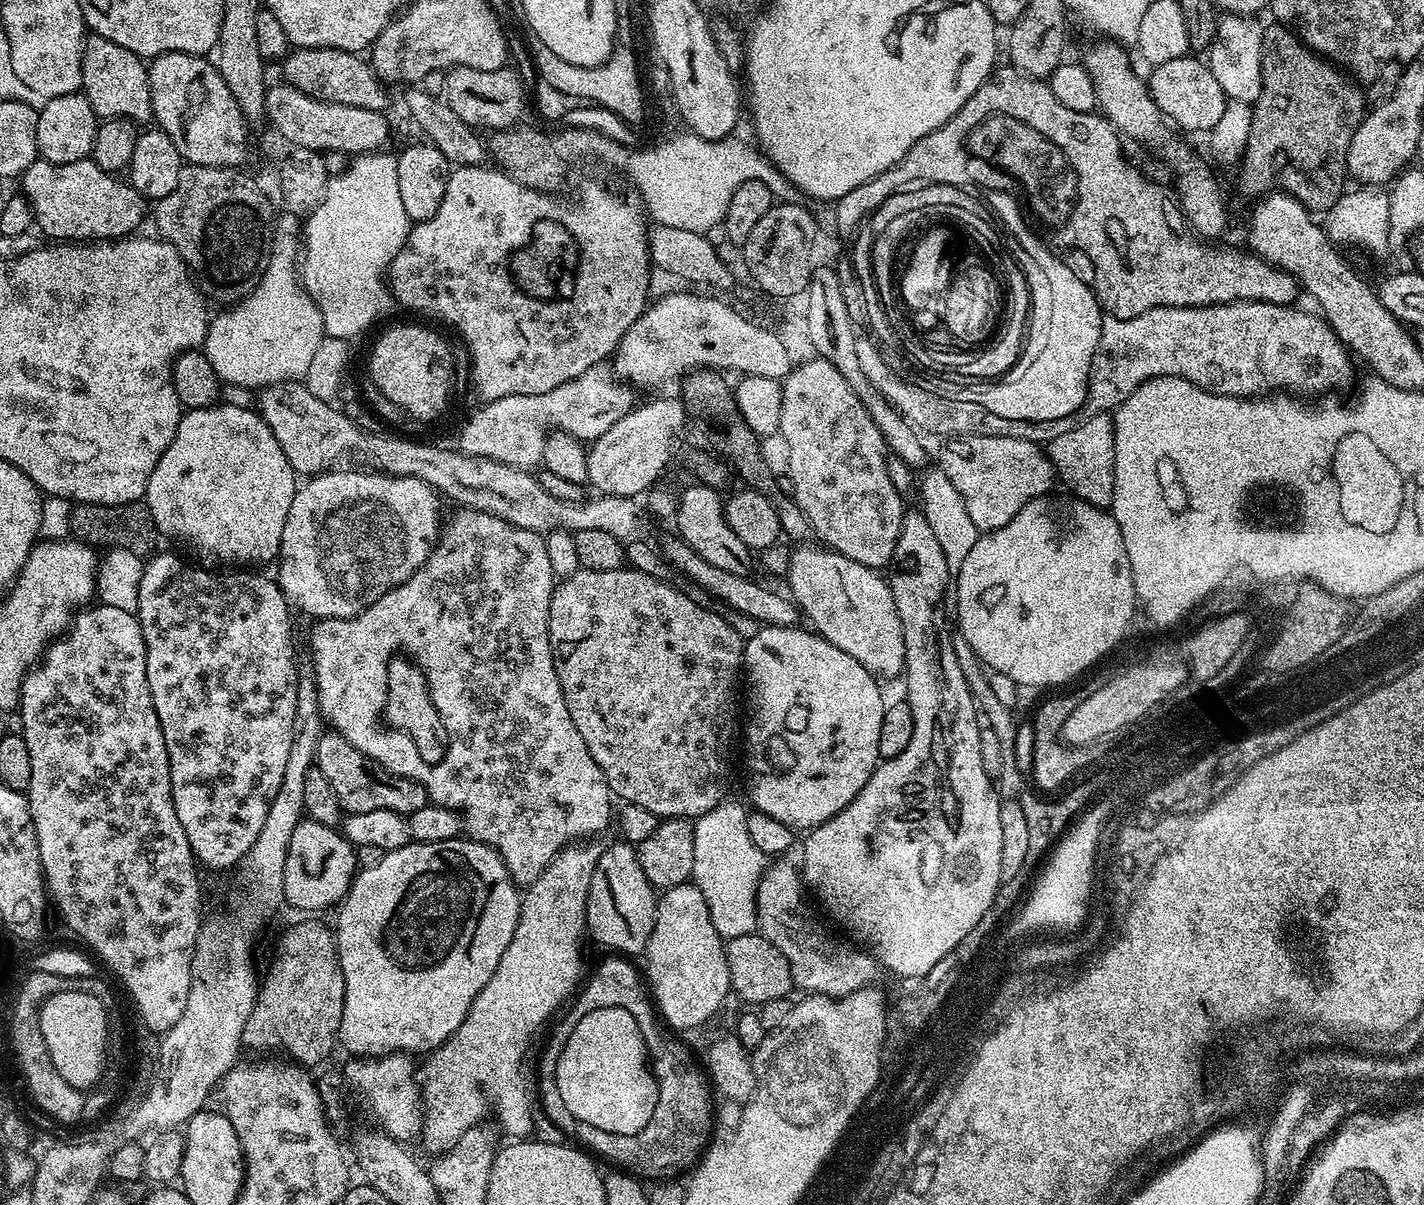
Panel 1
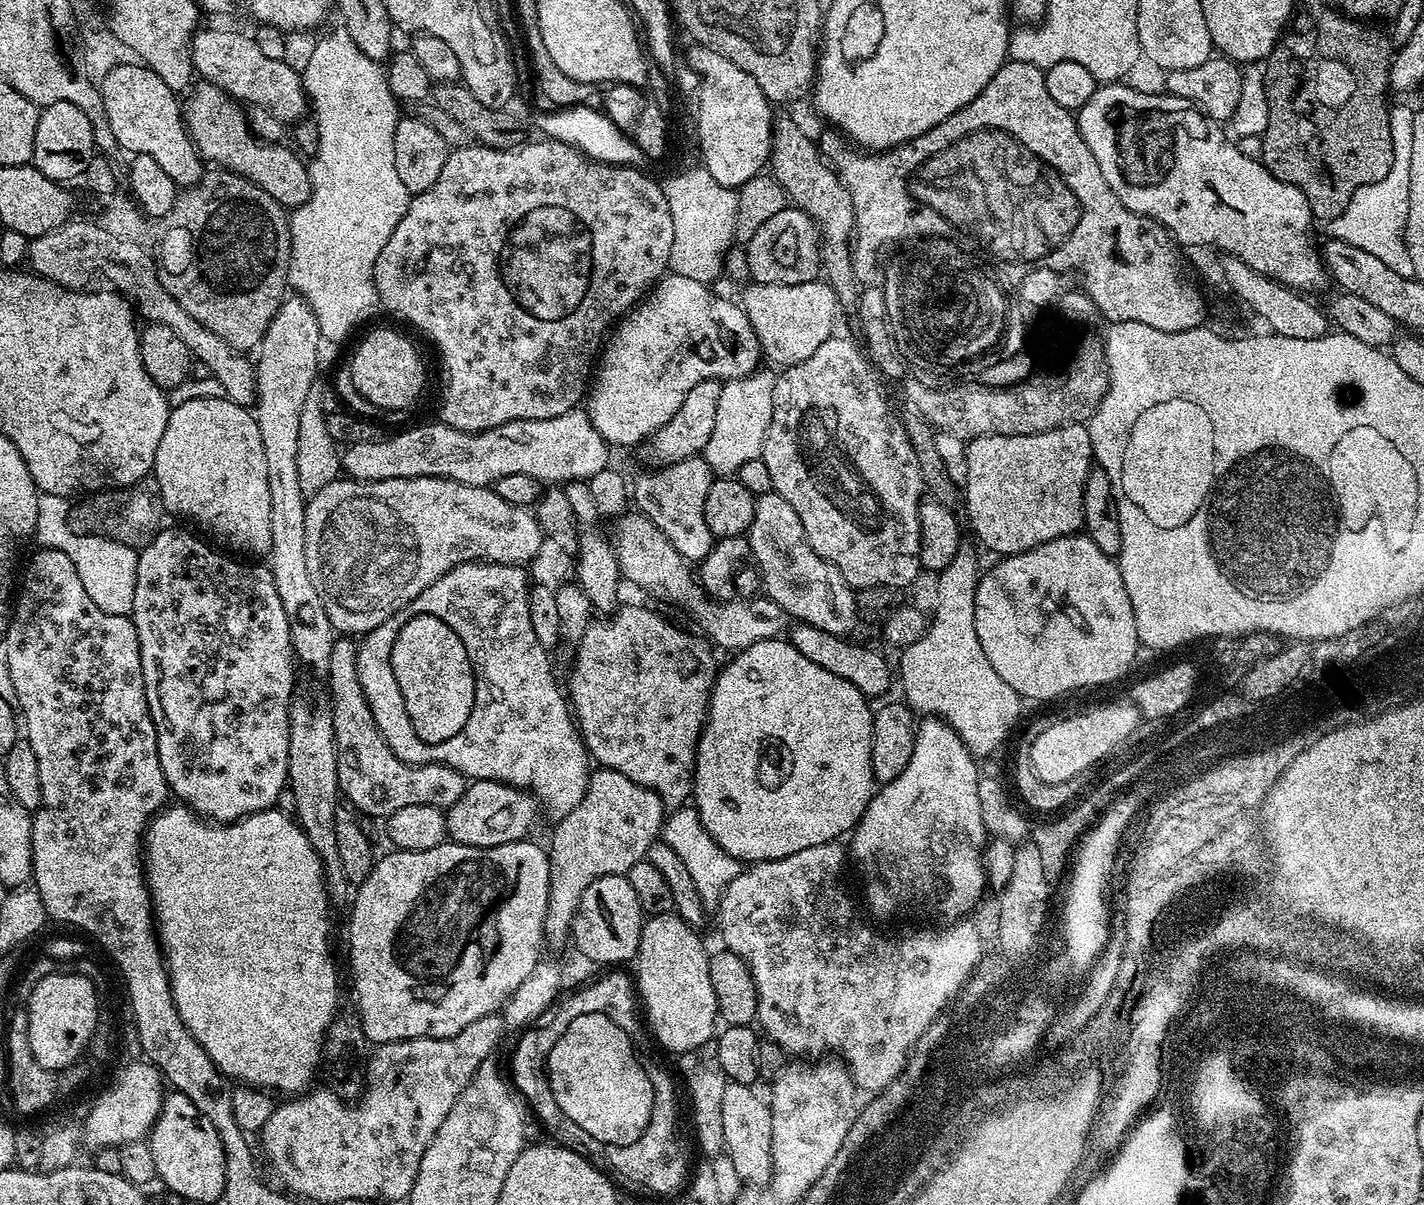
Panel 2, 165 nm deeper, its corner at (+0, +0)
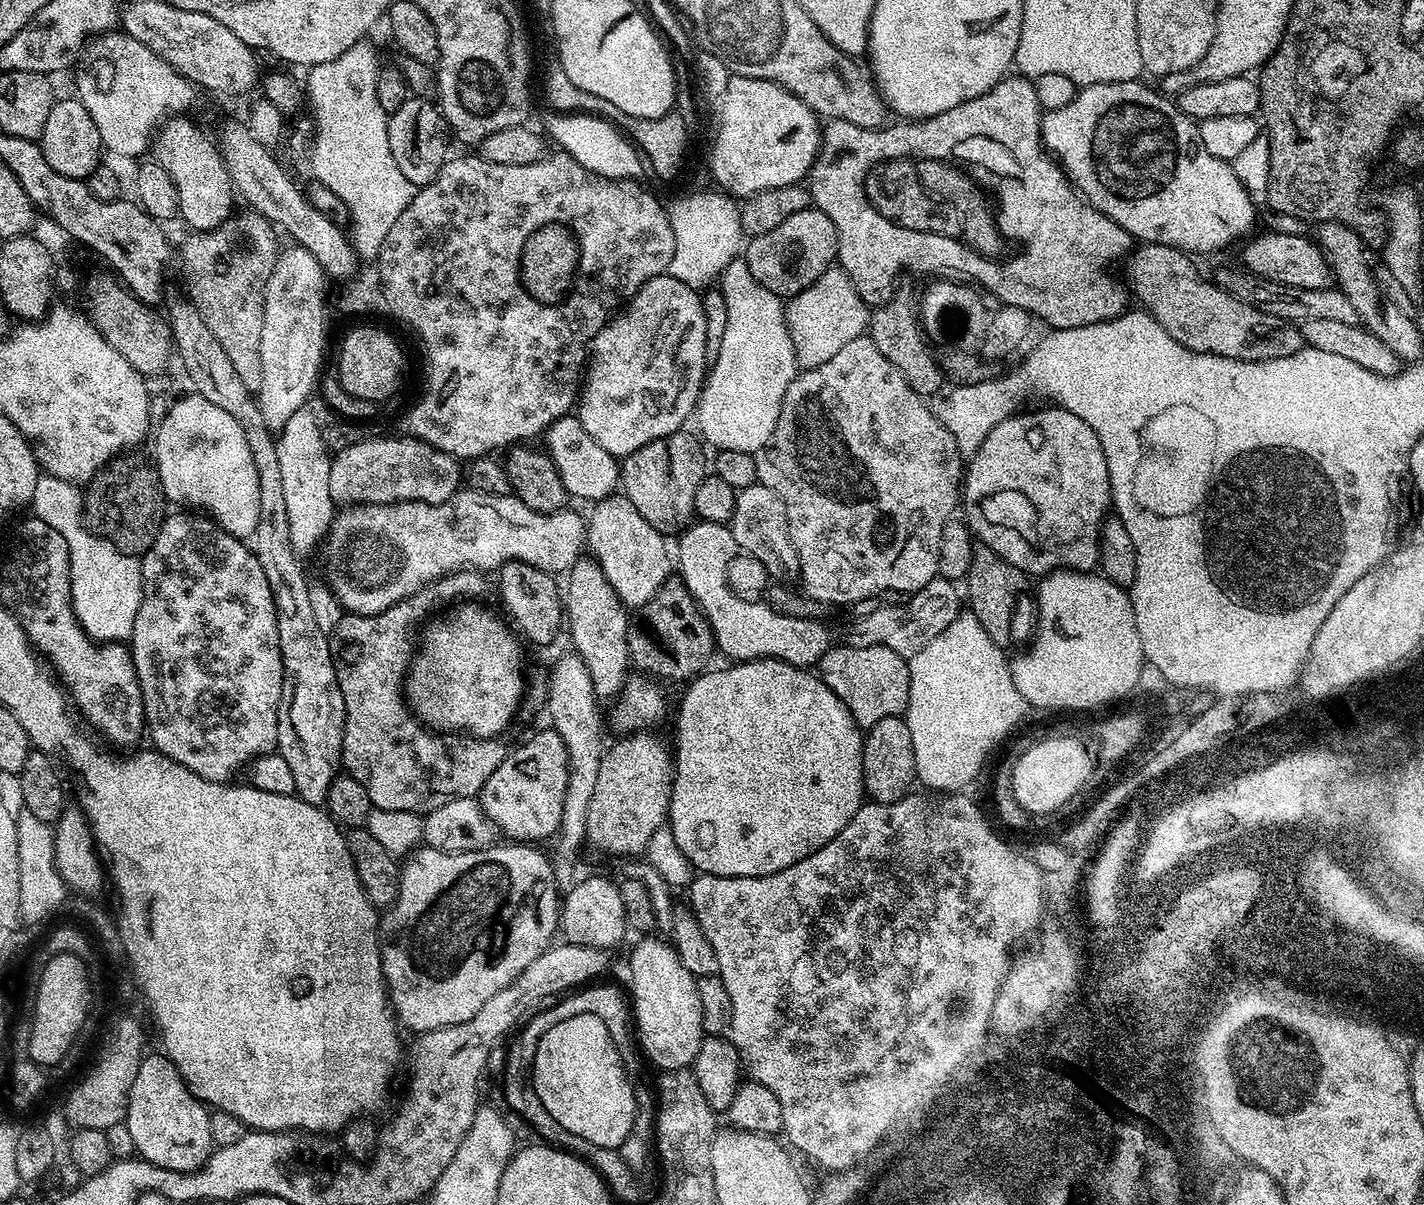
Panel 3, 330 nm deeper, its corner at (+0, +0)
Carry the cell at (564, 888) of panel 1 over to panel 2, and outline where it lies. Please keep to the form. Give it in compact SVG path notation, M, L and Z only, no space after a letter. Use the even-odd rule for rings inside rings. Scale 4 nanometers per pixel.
M597 767L595 771L588 777L588 789L582 798L582 802L578 802L578 806L574 806L574 810L570 814L566 814L566 818L555 821L552 832L552 848L547 849L548 861L550 862L550 894L548 895L548 909L546 910L546 922L544 923L544 939L549 945L560 948L565 943L569 943L572 935L572 923L576 917L578 910L578 902L582 900L582 894L586 894L586 886L590 886L590 882L594 882L603 876L622 876L629 870L630 866L634 866L634 862L645 859L648 854L648 848L661 835L662 825L666 819L666 809L663 802L658 798L658 794L654 794L654 790L650 790L646 786L638 786L638 782L630 782L630 778L626 778L626 774L618 774L609 768Z

